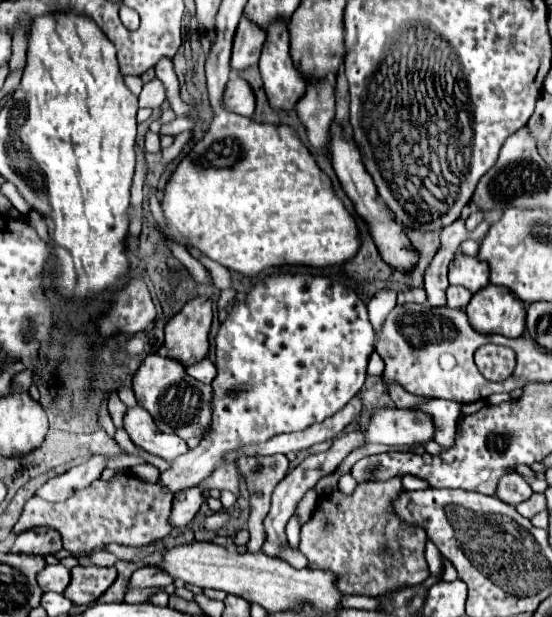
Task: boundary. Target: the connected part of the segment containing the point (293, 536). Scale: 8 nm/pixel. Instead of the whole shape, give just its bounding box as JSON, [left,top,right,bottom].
[286,517,300,551]

